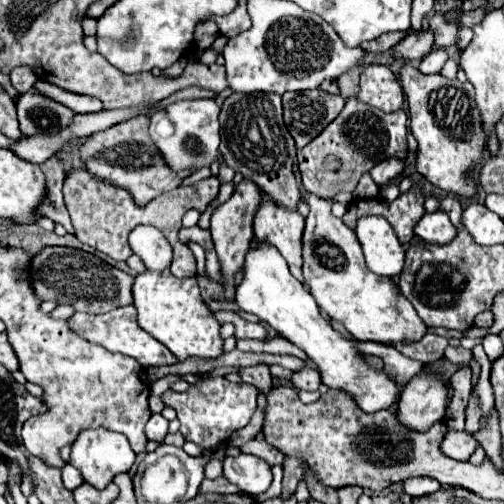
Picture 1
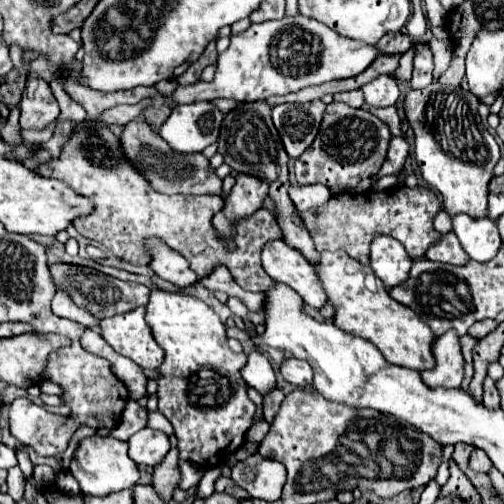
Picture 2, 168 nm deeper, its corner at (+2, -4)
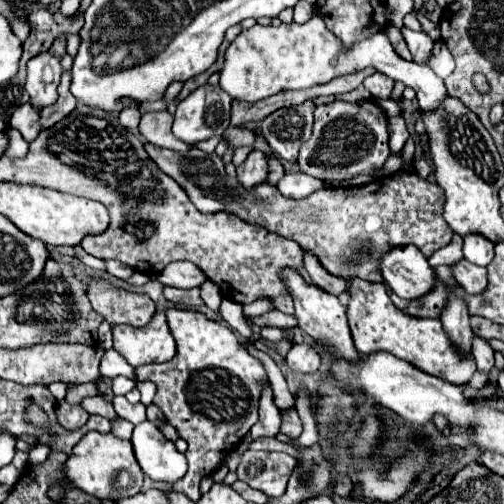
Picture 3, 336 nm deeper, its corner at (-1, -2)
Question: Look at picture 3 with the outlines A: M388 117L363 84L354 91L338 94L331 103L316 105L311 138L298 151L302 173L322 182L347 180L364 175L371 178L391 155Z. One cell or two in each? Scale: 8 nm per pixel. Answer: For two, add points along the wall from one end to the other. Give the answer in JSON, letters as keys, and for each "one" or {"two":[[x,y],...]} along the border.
{"A":{"two":[[337,99],[344,98],[348,101],[372,99]]}}

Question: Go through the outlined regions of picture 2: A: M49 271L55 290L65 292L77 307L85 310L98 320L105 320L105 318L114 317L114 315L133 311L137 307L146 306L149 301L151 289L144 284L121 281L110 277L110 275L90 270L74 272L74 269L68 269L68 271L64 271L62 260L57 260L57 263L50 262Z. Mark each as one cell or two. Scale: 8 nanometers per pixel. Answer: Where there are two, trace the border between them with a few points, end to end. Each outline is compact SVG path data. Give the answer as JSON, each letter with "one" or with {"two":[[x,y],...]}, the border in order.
{"A":"one"}

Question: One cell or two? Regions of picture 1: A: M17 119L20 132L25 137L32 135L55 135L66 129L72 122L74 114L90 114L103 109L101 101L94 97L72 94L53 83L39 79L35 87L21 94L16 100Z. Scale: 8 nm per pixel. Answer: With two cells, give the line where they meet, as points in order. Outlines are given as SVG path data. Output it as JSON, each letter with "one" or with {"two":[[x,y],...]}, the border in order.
{"A":{"two":[[34,87],[43,94],[64,104],[73,114]]}}

